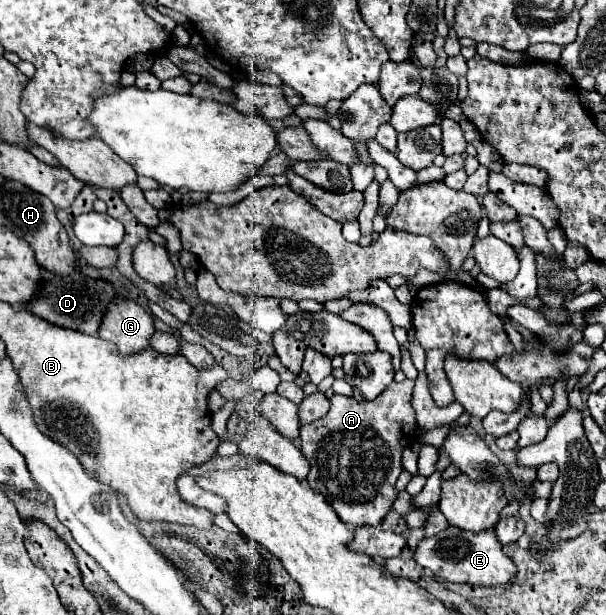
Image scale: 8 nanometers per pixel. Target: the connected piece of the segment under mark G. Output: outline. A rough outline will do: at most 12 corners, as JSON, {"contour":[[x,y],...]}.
{"contour":[[132,300],[108,306],[98,336],[122,356],[150,350],[152,316]]}

